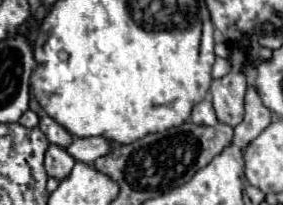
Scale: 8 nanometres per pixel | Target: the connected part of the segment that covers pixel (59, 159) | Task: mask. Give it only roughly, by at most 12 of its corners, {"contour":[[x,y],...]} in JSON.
{"contour":[[58,145],[46,151],[44,167],[48,177],[66,179],[74,159]]}

